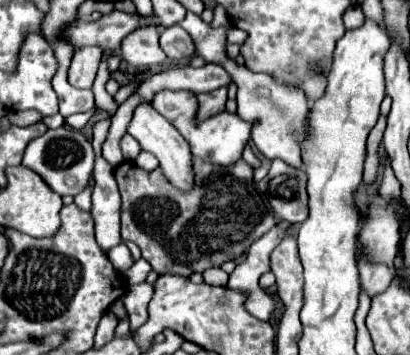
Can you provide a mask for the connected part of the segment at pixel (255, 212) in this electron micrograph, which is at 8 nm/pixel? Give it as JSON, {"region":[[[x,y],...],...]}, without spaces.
{"region":[[[193,156],[195,182],[189,192],[181,192],[179,188],[175,188],[163,176],[161,168],[147,172],[133,162],[123,162],[115,166],[113,174],[117,178],[121,200],[123,200],[121,236],[123,240],[131,240],[141,248],[143,258],[151,264],[151,268],[157,274],[173,272],[181,276],[191,276],[193,272],[203,272],[207,268],[221,266],[223,262],[235,260],[237,256],[241,256],[255,240],[259,240],[277,224],[273,212],[263,204],[259,192],[255,190],[253,168],[245,160],[239,160],[231,166],[219,166]]]}

